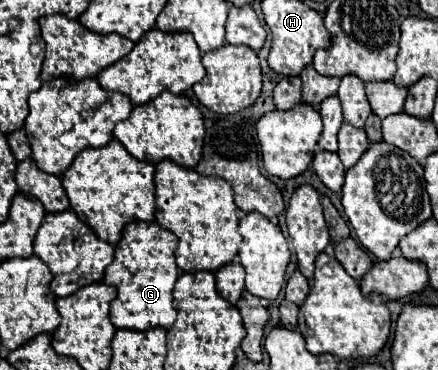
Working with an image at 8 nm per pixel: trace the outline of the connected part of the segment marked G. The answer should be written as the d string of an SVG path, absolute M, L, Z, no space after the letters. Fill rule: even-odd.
M131 222L123 228L123 236L119 244L115 246L115 260L105 268L105 284L111 284L117 288L117 298L111 302L109 318L115 328L127 328L127 330L149 330L155 326L171 328L171 324L177 318L177 312L173 308L173 286L179 276L179 268L175 264L175 248L177 248L177 236L161 228L157 222Z

